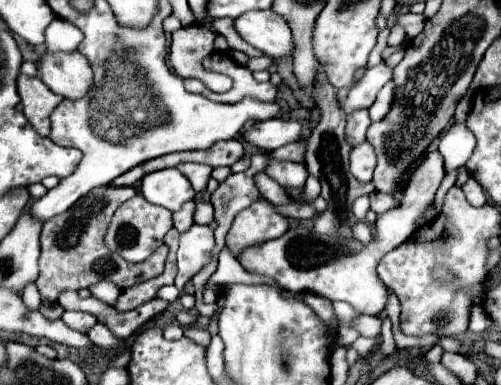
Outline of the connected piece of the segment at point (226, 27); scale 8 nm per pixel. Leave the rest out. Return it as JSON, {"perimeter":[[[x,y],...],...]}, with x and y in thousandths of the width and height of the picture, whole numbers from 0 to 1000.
{"perimeter":[[[449,44],[449,49],[433,49],[433,55],[425,49],[421,70],[425,70],[429,86],[437,86],[437,91],[445,91],[445,96],[453,101],[453,112],[457,112],[461,127],[469,127],[469,132],[485,132],[485,138],[493,138],[497,148],[521,148],[521,143],[525,143],[517,127],[509,127],[509,122],[493,117],[485,101],[477,101],[473,81],[465,75],[465,49],[457,49],[457,44]]]}

